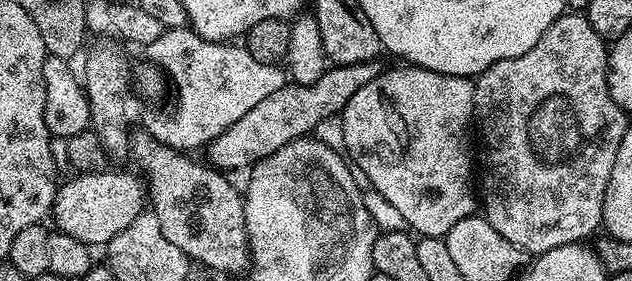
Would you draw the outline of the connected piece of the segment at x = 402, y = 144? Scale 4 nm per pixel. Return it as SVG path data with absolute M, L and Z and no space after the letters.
M417 66L401 67L394 68L391 72L390 69L383 70L374 79L374 83L360 86L360 90L356 90L356 94L352 94L346 108L340 113L340 119L344 126L344 138L342 139L344 152L352 161L353 167L364 177L364 180L364 175L366 175L366 180L370 183L367 185L373 191L384 194L384 198L388 198L388 202L392 202L392 206L396 206L396 210L400 210L400 215L404 217L407 229L413 230L419 237L445 238L448 230L452 230L452 226L456 226L456 222L473 216L476 212L476 160L475 157L474 160L470 157L470 128L472 132L472 125L476 120L474 115L474 80L469 76L449 76Z

